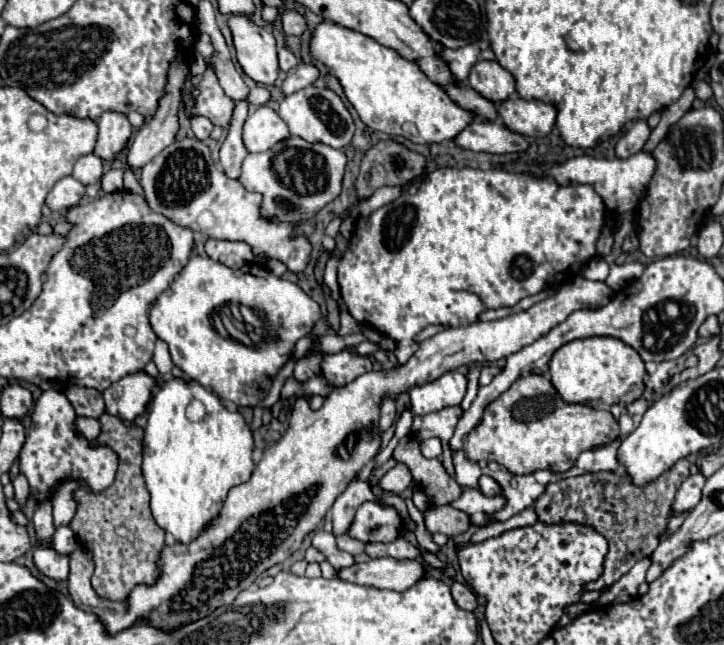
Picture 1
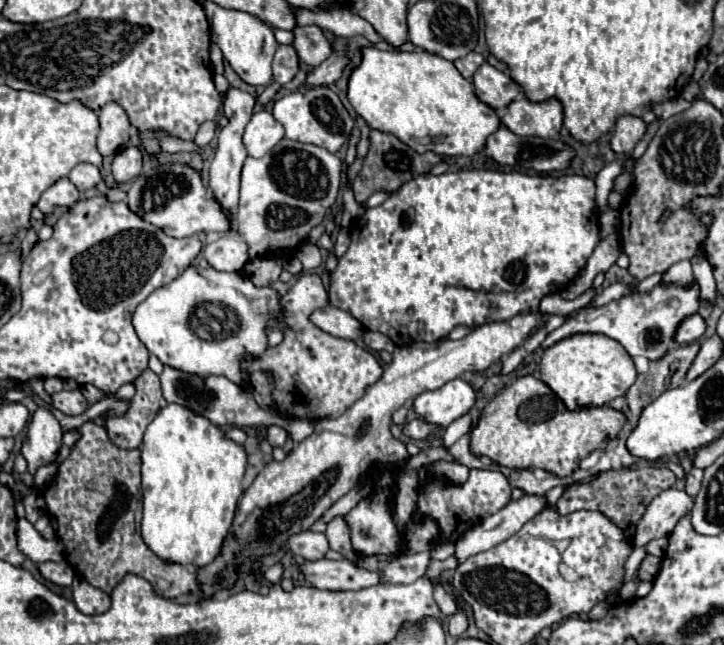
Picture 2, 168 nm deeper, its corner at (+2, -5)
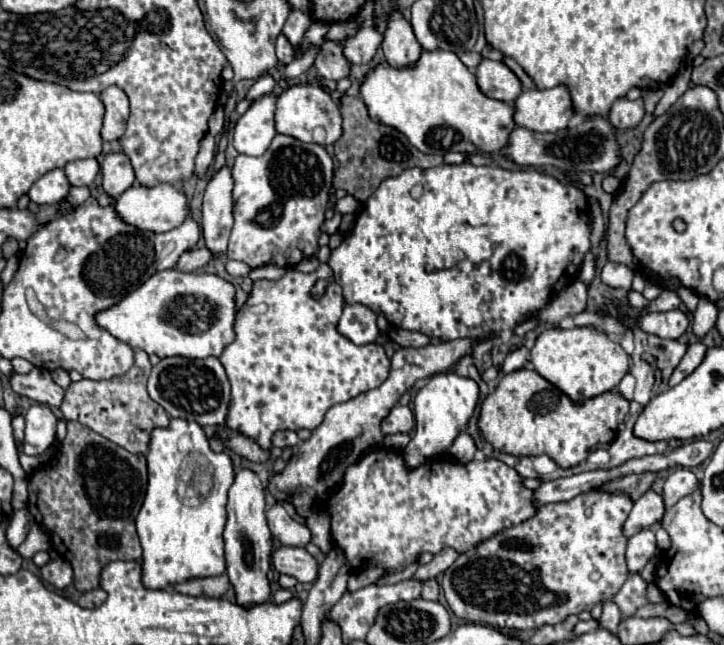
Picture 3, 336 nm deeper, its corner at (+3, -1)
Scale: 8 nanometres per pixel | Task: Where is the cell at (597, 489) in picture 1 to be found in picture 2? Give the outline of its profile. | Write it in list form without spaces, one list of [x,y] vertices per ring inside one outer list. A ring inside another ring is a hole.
[[[644,466],[640,470],[608,470],[602,472],[594,482],[590,484],[578,484],[570,486],[562,498],[556,504],[556,510],[560,514],[570,514],[574,510],[598,510],[606,514],[618,528],[624,530],[624,536],[628,542],[634,538],[634,526],[638,524],[638,518],[642,518],[642,510],[652,502],[654,496],[658,496],[662,490],[668,490],[676,482],[676,476],[668,468],[652,468]]]

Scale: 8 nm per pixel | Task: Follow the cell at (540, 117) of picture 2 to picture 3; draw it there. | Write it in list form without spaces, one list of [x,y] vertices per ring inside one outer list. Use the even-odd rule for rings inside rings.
[[[555,86],[551,90],[525,90],[515,100],[515,124],[533,132],[563,130],[571,116],[573,106],[565,86]]]

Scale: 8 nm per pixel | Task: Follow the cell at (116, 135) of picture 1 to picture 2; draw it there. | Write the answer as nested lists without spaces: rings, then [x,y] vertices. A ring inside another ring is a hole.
[[[108,102],[98,110],[100,134],[98,134],[98,152],[102,156],[112,156],[126,146],[134,128],[128,122],[124,108],[116,102]]]

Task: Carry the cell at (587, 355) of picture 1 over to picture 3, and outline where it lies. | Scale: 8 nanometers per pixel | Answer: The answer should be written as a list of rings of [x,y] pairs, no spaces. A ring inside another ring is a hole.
[[[595,328],[545,330],[531,350],[531,364],[545,380],[573,398],[573,402],[581,402],[613,390],[629,372],[627,352],[605,332],[599,332]]]

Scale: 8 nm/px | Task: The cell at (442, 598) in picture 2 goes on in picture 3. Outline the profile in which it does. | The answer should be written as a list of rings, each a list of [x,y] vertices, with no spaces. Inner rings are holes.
[[[431,578],[431,580],[427,580],[427,582],[423,584],[421,596],[423,596],[425,600],[433,600],[433,602],[439,600],[439,584],[437,584],[435,578]]]

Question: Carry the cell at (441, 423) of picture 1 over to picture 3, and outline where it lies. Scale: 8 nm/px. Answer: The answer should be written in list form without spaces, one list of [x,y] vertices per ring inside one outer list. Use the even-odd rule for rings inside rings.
[[[395,406],[391,414],[383,420],[381,430],[383,434],[411,434],[413,426],[415,426],[415,418],[409,406]]]

